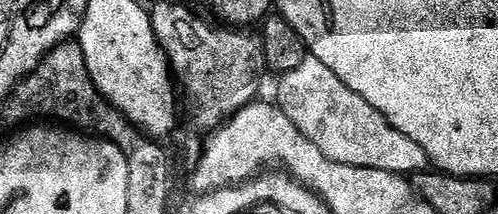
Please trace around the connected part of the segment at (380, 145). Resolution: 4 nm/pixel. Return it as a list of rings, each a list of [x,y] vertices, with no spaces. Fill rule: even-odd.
[[[307,55],[304,63],[300,63],[300,67],[281,74],[277,81],[277,106],[299,128],[300,134],[314,143],[328,160],[334,160],[338,164],[347,164],[348,167],[368,167],[376,171],[388,171],[399,175],[421,173],[427,168],[428,162],[424,151],[416,147],[412,139],[400,135],[400,131],[396,131],[396,127],[392,127],[388,119],[384,119],[384,115],[380,115],[380,111],[376,111],[372,103],[368,103],[368,99],[360,99],[360,95],[356,95],[352,87],[340,83],[340,79],[336,79],[336,75],[332,75],[332,71],[328,71],[328,67],[320,63],[320,59]]]

